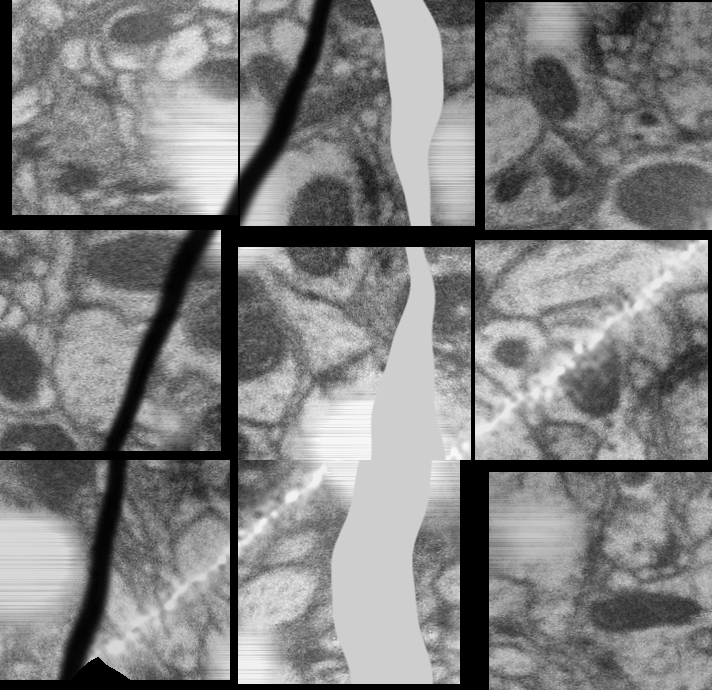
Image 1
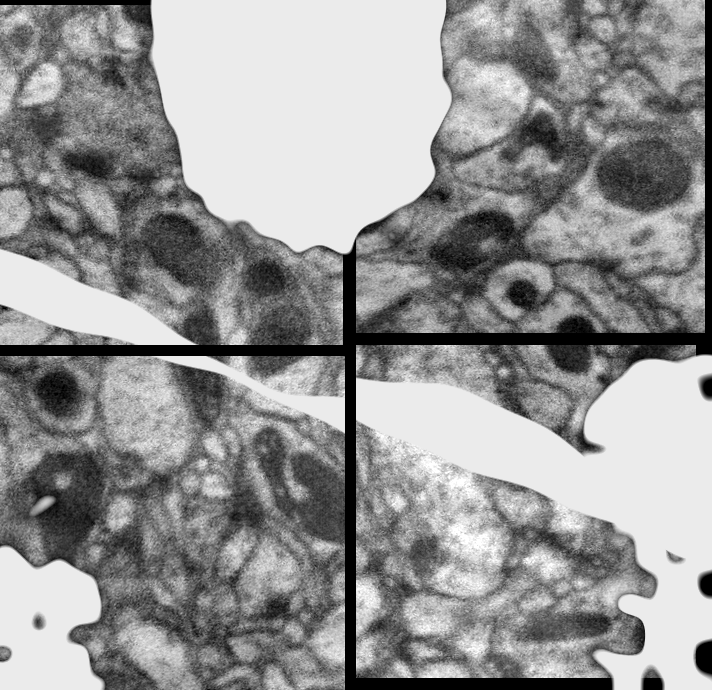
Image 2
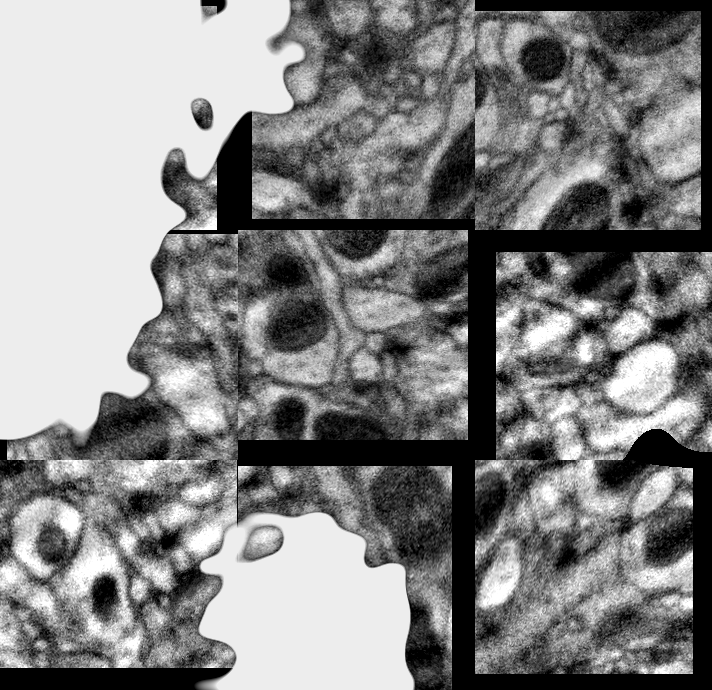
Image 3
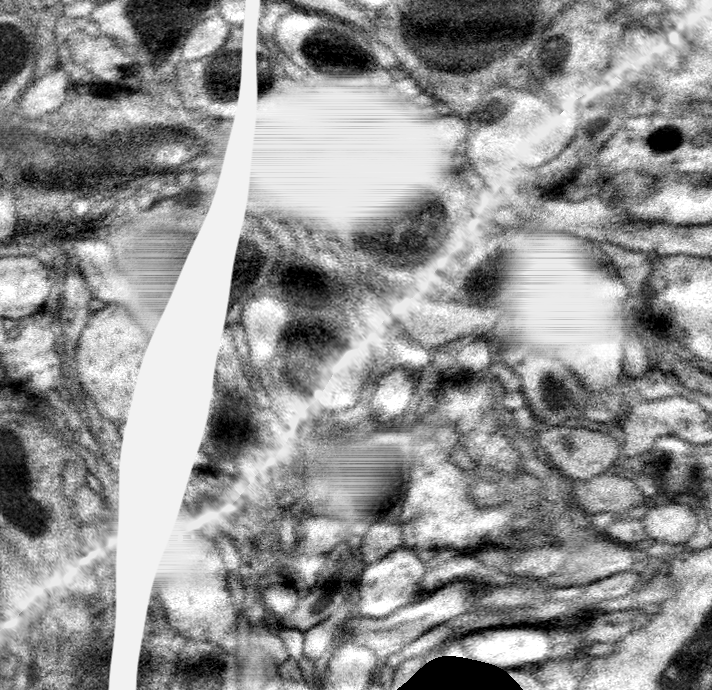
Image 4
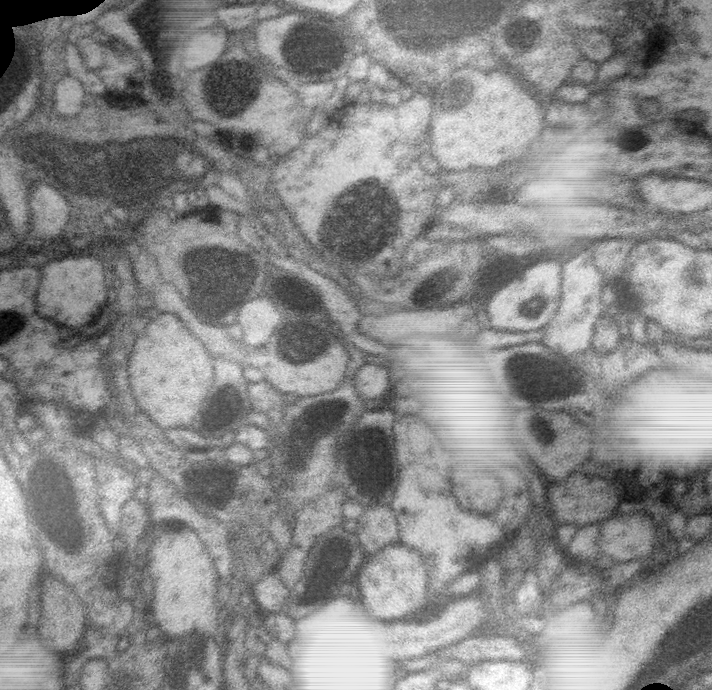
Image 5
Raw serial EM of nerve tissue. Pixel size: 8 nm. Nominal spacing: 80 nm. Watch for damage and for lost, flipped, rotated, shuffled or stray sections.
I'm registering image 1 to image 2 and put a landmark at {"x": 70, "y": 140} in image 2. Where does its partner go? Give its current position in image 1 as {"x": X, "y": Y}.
{"x": 47, "y": 160}

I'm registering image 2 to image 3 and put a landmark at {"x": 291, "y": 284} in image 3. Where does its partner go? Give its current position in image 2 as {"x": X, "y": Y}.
{"x": 278, "y": 293}

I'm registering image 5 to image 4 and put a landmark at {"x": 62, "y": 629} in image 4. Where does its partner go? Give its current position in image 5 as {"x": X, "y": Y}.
{"x": 90, "y": 656}

